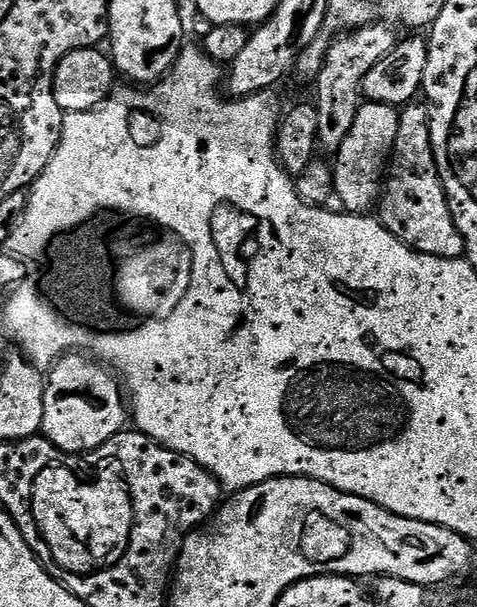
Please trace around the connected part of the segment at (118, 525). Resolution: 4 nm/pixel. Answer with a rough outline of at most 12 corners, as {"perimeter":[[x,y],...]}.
{"perimeter":[[64,464],[36,478],[38,531],[64,570],[110,568],[130,548],[119,479]]}

